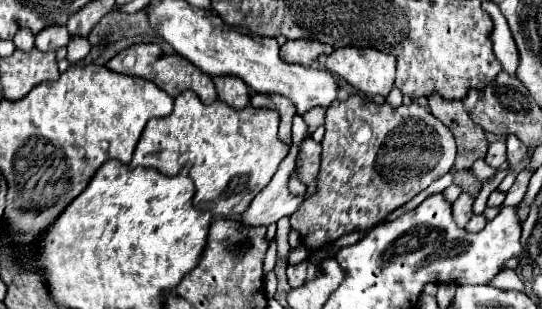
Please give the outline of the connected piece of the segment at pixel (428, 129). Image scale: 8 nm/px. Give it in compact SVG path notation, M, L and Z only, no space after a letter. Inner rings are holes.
M356 94L348 100L334 100L328 106L324 126L326 134L322 140L322 166L316 178L316 192L304 198L302 206L290 216L290 226L300 234L302 244L310 252L332 244L344 234L368 232L388 214L386 220L392 220L404 210L416 208L426 194L442 192L454 182L454 172L446 174L456 158L454 136L416 102L392 108L362 100ZM354 122L362 122L362 128L368 126L370 134L356 134Z

